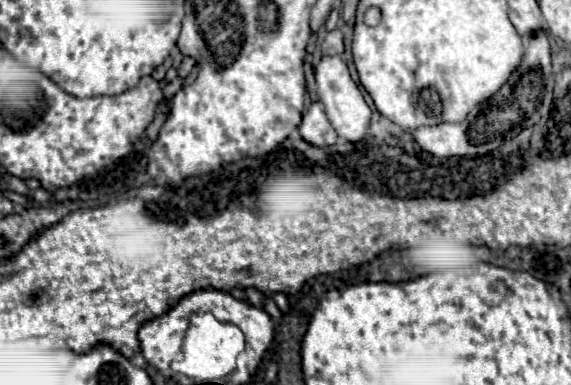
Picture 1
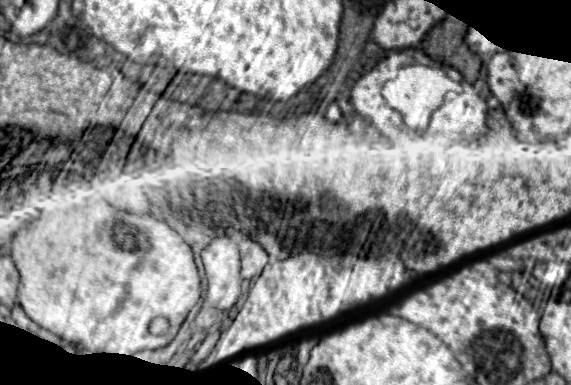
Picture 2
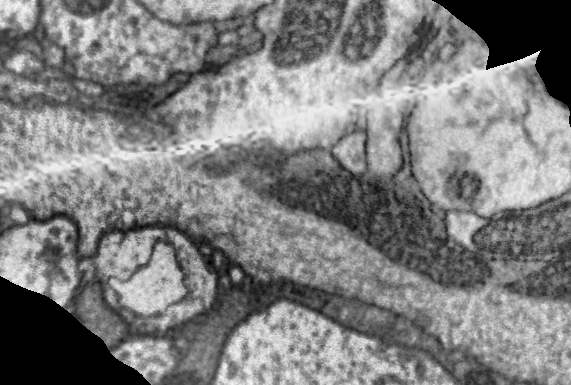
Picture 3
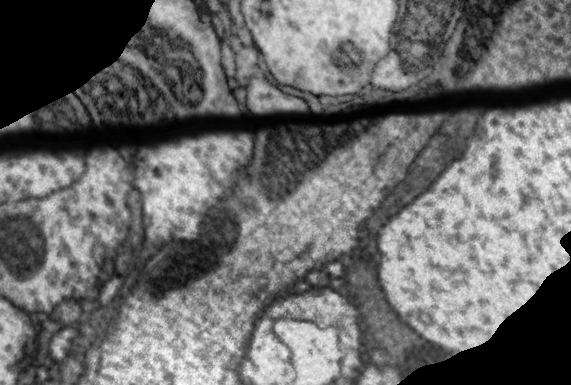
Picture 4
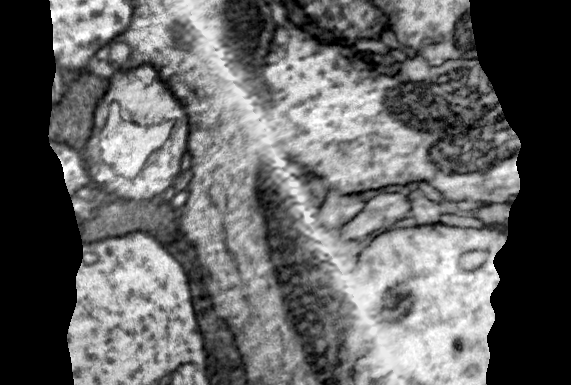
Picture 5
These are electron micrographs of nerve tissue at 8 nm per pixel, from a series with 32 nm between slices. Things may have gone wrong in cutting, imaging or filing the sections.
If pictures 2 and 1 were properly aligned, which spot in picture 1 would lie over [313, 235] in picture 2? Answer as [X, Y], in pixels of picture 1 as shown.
[263, 176]

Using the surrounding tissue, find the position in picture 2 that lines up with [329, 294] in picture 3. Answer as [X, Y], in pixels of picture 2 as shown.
[232, 110]

